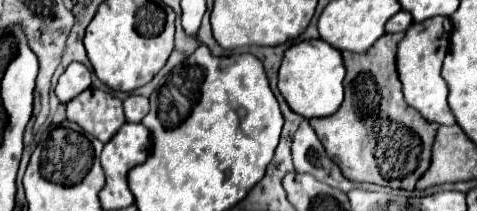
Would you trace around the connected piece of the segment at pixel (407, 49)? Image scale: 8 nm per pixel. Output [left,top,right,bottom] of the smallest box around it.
[396,16,456,126]

